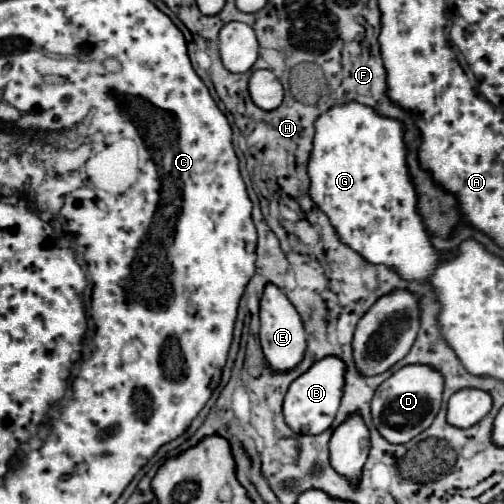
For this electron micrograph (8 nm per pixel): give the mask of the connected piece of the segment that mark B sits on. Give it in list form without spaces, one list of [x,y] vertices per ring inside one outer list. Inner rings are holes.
[[[326,356],[314,362],[306,374],[302,374],[290,384],[290,390],[284,398],[284,418],[286,418],[286,424],[296,434],[322,434],[324,430],[332,426],[336,410],[340,406],[340,398],[342,398],[344,370],[346,366],[340,358]]]

